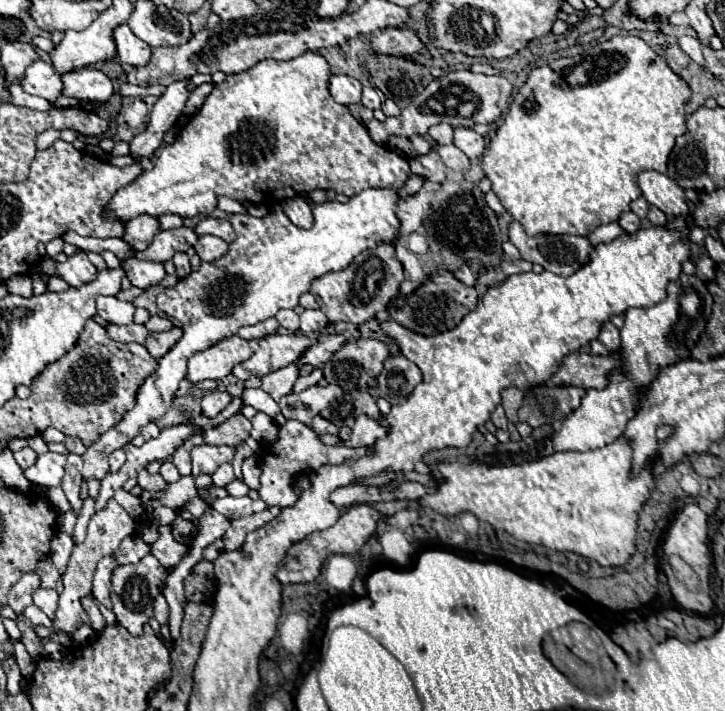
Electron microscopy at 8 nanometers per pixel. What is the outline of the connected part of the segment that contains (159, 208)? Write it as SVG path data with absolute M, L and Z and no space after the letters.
M306 50L292 60L262 60L246 72L230 74L222 84L214 84L204 106L192 116L190 124L184 126L178 140L160 150L154 168L150 172L146 170L114 194L110 212L124 222L138 214L180 214L182 218L192 218L212 214L218 196L270 206L270 202L302 196L316 188L334 190L336 194L346 196L356 196L366 188L402 190L412 176L408 158L388 144L376 144L366 126L352 116L348 106L332 100L328 80L330 64L314 50Z

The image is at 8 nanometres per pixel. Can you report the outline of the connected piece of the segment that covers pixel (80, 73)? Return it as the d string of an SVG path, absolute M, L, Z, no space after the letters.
M80 68L62 76L62 94L76 100L90 100L90 102L106 102L112 96L112 82L110 78L92 68Z

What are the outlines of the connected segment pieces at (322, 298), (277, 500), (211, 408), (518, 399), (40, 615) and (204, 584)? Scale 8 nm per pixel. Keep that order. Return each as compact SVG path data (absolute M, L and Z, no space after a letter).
M378 244L374 250L366 250L354 258L354 262L342 272L328 272L312 282L310 294L320 302L320 310L326 314L328 322L352 322L362 324L380 312L386 314L386 304L398 294L404 282L404 270L396 258L394 244Z
M286 420L280 430L278 430L278 438L276 442L268 444L266 450L262 452L258 464L262 468L260 474L260 496L268 506L290 506L296 504L294 498L294 490L292 490L292 480L298 474L304 472L314 472L324 464L344 464L346 460L358 460L358 456L366 456L366 452L372 452L374 446L358 446L358 448L350 448L350 446L326 446L320 436L306 424L298 422L298 420Z
M220 390L206 392L206 396L202 398L202 414L216 416L220 410L224 410L228 406L230 400L232 400L232 396L228 392L220 392Z
M504 388L502 390L502 406L506 410L506 418L512 424L518 422L518 408L522 404L522 398L524 398L524 392L518 388Z
M34 604L28 606L28 608L24 610L24 616L26 616L34 626L48 626L48 618L46 618L46 614L44 614L40 608L36 608Z
M202 558L193 567L190 576L184 580L185 596L194 603L208 602L214 594L214 566L210 560Z

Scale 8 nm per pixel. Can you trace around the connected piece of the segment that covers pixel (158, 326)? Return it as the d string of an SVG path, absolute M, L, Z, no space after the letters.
M150 316L148 322L144 324L150 332L164 332L172 328L172 322L168 318L160 318L160 316Z

